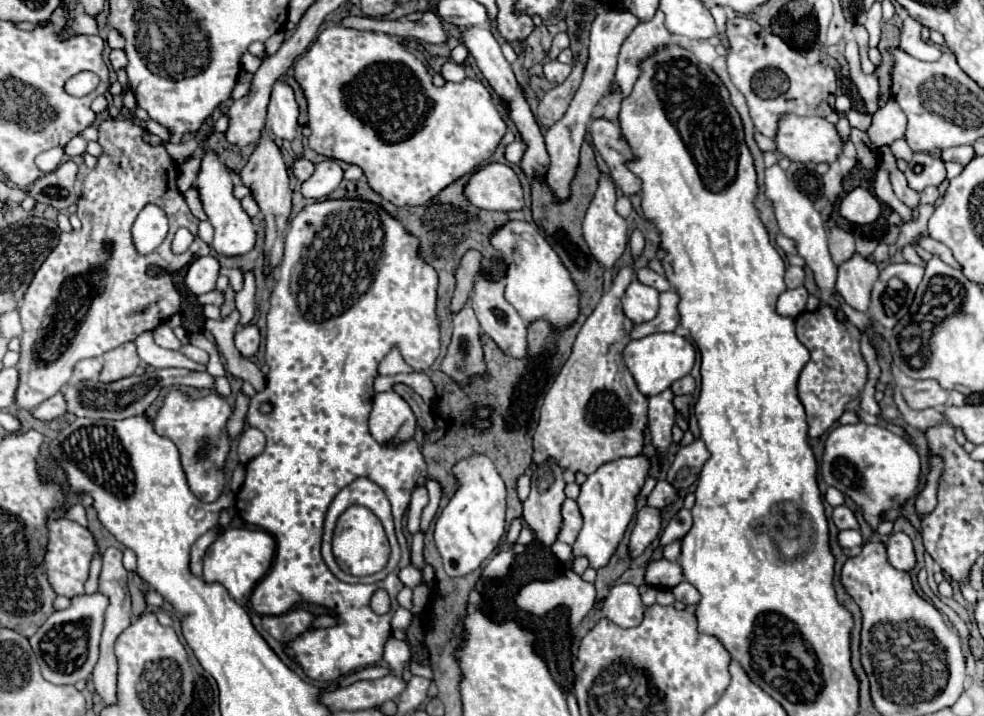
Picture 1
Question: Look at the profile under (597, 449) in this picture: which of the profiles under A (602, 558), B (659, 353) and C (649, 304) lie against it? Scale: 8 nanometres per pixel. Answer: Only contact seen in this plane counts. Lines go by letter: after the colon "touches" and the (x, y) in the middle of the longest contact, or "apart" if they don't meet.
A: touches (612, 460)
B: touches (630, 372)
C: touches (622, 298)

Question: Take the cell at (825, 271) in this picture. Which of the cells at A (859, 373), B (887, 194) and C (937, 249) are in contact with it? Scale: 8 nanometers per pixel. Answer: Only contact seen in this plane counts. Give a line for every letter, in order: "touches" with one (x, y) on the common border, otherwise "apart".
A: touches (834, 312)
B: apart
C: apart

